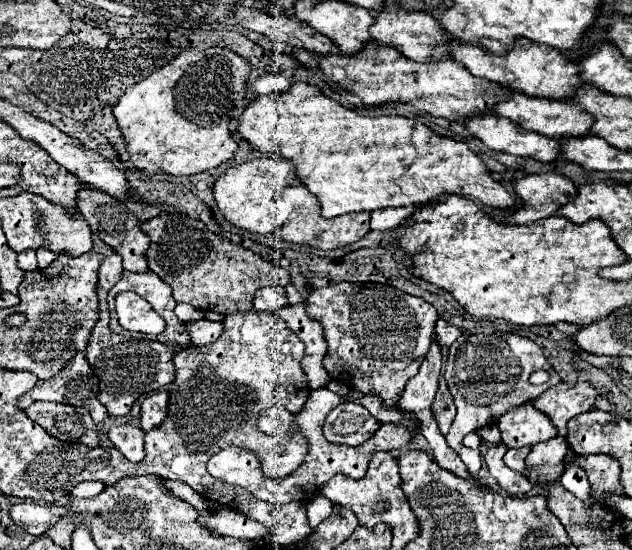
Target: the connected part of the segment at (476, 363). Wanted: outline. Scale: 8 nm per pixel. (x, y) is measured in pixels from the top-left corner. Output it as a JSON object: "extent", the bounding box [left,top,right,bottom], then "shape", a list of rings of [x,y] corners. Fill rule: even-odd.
{"extent":[444,326,560,474],"shape":[[[482,326],[464,330],[462,336],[450,346],[444,378],[454,398],[454,404],[458,408],[456,418],[446,434],[446,442],[462,458],[470,474],[480,472],[482,456],[478,450],[466,448],[462,444],[462,438],[468,432],[476,432],[488,424],[496,424],[500,416],[504,416],[510,408],[516,408],[520,404],[534,400],[544,390],[560,382],[560,376],[552,370],[542,348],[536,342],[532,342],[530,338],[518,336],[518,334],[510,334],[510,332],[508,334],[496,332],[496,330],[488,332],[488,328],[482,328]],[[540,368],[550,372],[550,380],[548,384],[532,386],[528,378],[534,370],[540,370]]]}

